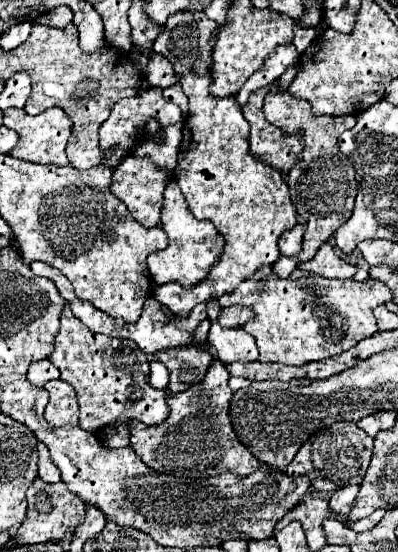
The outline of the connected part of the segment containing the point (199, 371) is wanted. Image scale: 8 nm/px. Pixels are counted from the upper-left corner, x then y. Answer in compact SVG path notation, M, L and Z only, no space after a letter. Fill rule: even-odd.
M194 344L194 348L176 348L158 352L156 358L160 358L166 368L170 370L170 392L184 392L192 384L198 384L204 376L208 366L212 364L210 356L200 350L200 346Z

